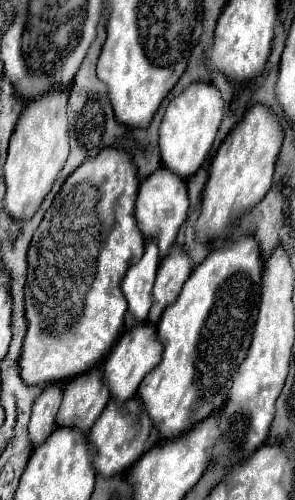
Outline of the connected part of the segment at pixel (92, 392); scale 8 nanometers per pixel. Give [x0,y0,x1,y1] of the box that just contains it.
[56,368,108,432]

